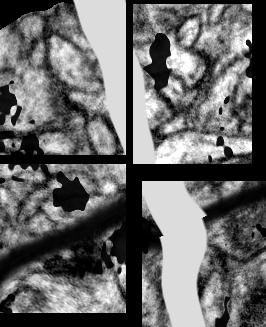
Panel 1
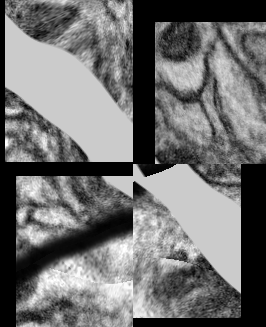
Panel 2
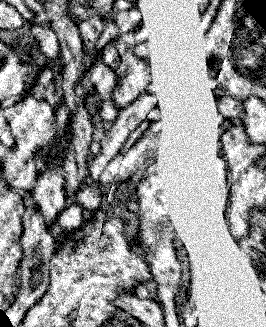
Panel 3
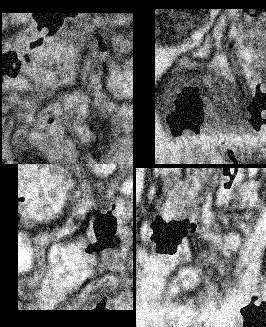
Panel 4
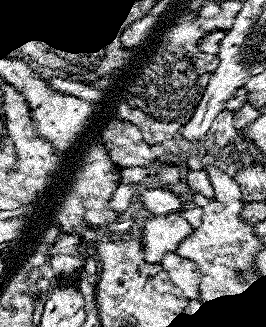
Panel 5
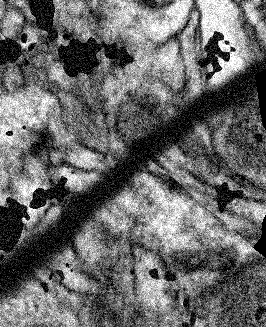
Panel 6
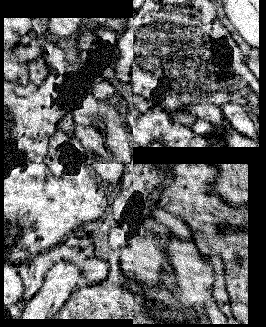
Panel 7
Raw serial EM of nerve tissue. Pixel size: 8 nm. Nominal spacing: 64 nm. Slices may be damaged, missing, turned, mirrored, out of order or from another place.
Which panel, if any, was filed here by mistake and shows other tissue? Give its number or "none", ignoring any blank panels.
none

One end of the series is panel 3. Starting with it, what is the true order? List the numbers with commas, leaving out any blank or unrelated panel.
3, 2, 6, 7, 5, 4, 1

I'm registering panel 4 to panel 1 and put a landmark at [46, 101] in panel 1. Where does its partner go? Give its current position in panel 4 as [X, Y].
[50, 174]

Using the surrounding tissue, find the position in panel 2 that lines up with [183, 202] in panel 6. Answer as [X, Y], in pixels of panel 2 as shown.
[139, 215]

